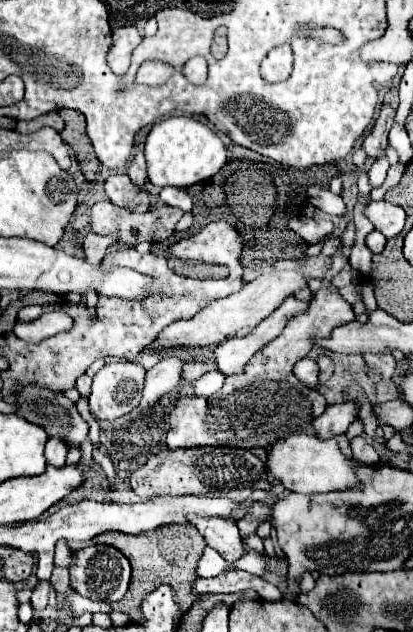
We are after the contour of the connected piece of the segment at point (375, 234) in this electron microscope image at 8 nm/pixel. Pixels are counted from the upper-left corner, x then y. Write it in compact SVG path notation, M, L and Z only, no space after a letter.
M372 230L368 236L366 236L366 246L374 252L374 254L380 254L384 250L384 234L378 232L378 230Z

